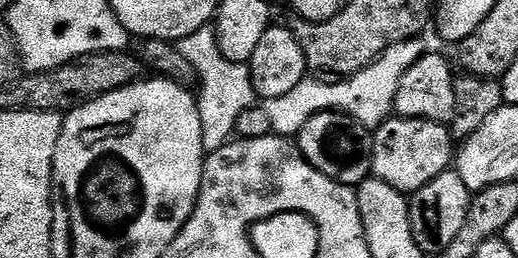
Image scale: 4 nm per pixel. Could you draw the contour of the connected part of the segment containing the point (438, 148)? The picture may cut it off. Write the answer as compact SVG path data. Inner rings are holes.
M391 118L373 129L373 179L388 182L396 190L413 194L428 186L432 178L447 171L456 156L456 141L447 125L431 120Z

